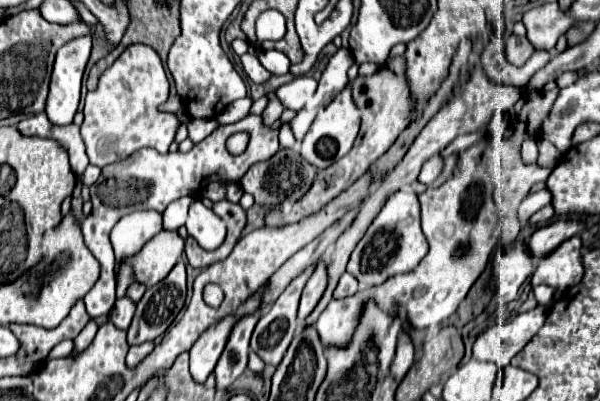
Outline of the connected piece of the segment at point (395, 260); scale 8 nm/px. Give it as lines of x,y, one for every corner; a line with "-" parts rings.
397,191
393,193
375,221
369,225
363,239
357,243
351,259
347,263
347,271
359,281
363,287
373,287
383,283
389,275
405,273
417,267
417,263
427,253
427,241
423,239
421,225
419,225
419,201
417,195
411,191

